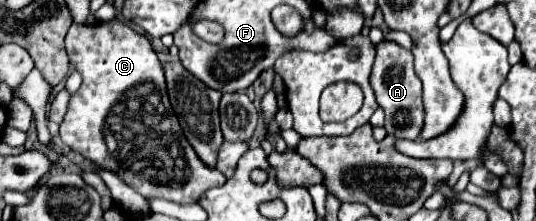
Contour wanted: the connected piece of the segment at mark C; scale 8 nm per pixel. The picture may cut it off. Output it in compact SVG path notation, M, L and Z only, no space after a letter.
M106 21L96 25L72 25L66 35L66 51L70 63L80 71L82 85L70 95L68 111L60 123L62 141L76 153L92 159L98 167L116 173L126 185L144 197L160 197L174 203L196 203L200 193L226 183L226 177L196 157L192 145L186 141L176 115L172 113L162 65L150 45L150 39L130 29L120 21Z

